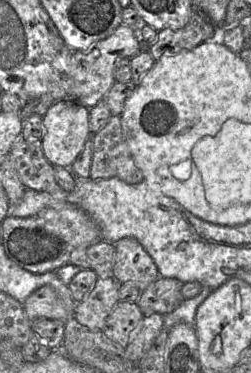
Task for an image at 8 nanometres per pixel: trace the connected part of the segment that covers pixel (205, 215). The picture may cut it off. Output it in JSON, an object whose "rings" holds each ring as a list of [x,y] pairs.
{"rings":[[[191,161],[191,175],[188,179],[186,179],[184,181],[181,181],[181,180],[178,180],[177,178],[175,178],[175,176],[173,175],[173,166],[170,167],[169,171],[172,175],[172,178],[174,178],[174,180],[176,179],[178,183],[183,183],[184,186],[180,187],[180,190],[179,189],[176,190],[175,187],[161,188],[161,192],[164,195],[173,198],[175,201],[179,200],[181,202],[181,206],[183,206],[185,209],[187,209],[189,212],[191,212],[196,217],[198,217],[202,220],[205,220],[206,222],[210,222],[210,223],[214,224],[214,220],[217,217],[212,215],[212,211],[210,210],[210,208],[215,209],[215,207],[211,206],[210,203],[206,199],[205,190],[203,188],[203,183],[202,183],[202,179],[201,179],[201,174],[199,172],[196,164],[194,163],[194,165],[193,165],[193,161]]]}

